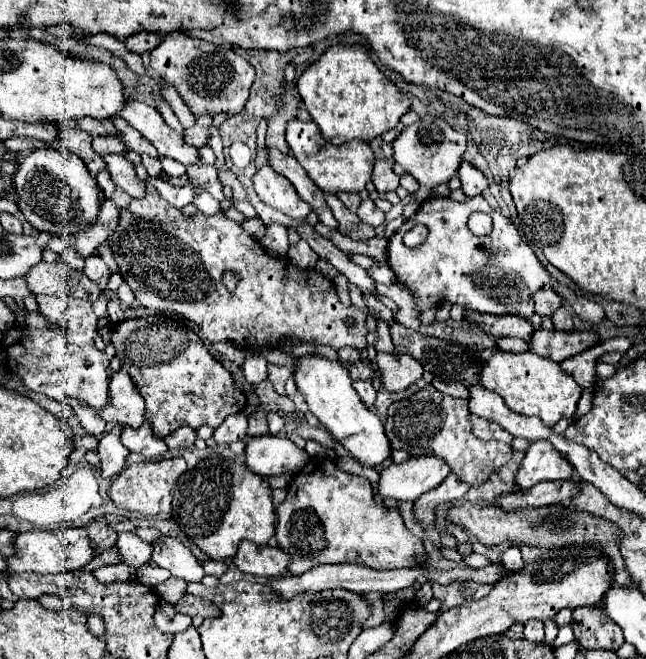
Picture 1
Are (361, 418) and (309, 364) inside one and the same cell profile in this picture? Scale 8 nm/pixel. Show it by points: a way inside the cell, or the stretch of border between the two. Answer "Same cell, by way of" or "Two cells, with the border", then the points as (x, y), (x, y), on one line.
Same cell, by way of (335, 381)

